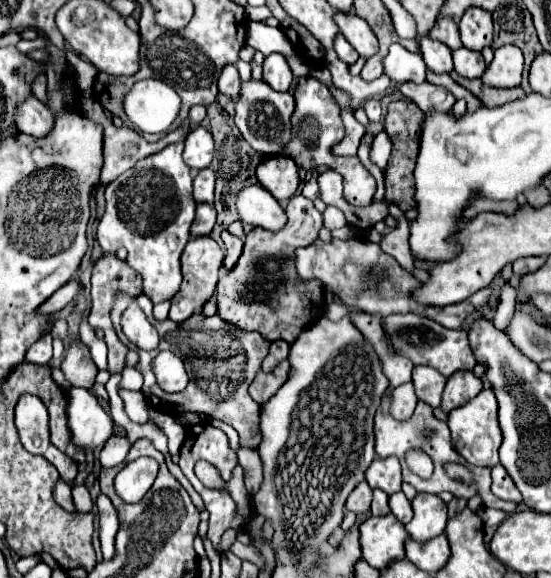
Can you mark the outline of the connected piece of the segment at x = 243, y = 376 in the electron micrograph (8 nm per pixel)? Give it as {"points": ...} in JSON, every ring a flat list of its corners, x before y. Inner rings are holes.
{"points":[[116,292,114,308,112,308,112,322,114,322,118,338,128,348,134,348,134,346,120,328,120,314,122,314,122,310,126,310,130,300,138,302,138,306,144,310,148,320,152,320,152,324,156,326,156,330,160,334,160,346,156,350,152,350,152,352,138,350,140,362,136,366,136,370,140,370,144,376,142,392,146,394,152,408,158,412,170,414,170,416,178,416,180,412,190,410,190,412,196,412,200,416,222,420,238,432,240,446,256,448,260,444,260,430,258,430,260,406,250,398,248,386,252,384,256,372,260,370,260,364,262,364,264,356,268,354,270,342,264,340,258,332,246,332,246,330,240,330,240,328,224,322,220,316,204,318,202,314,192,314,186,322,180,322,180,324,170,322,170,320,158,322,152,316,152,302,144,294,132,298,124,292],[162,350,172,350,174,354,178,354,186,362,190,382,188,382,188,388,182,390,180,394,168,394,156,384,156,376,152,370,152,358,156,358,156,354]]}

